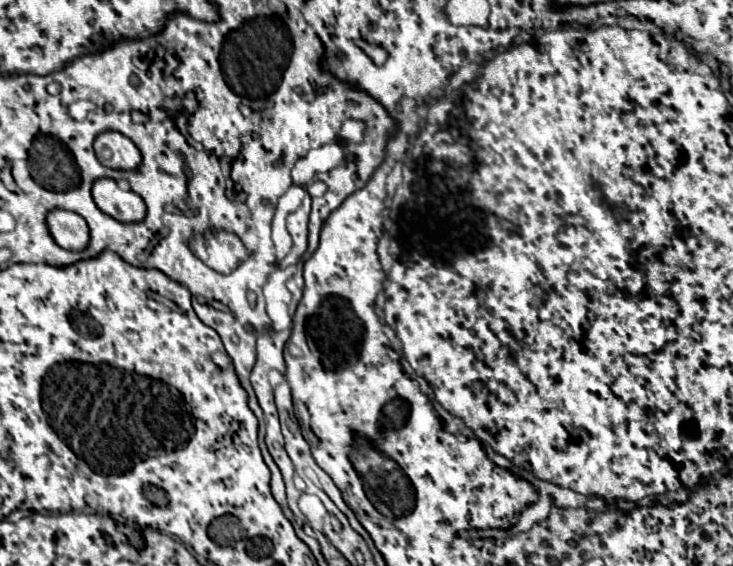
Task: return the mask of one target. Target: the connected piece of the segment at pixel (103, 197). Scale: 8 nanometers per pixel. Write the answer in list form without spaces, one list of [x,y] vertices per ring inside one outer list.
[[[97,179],[93,183],[95,205],[121,223],[143,221],[147,209],[143,199],[133,191],[121,191],[113,179]]]

